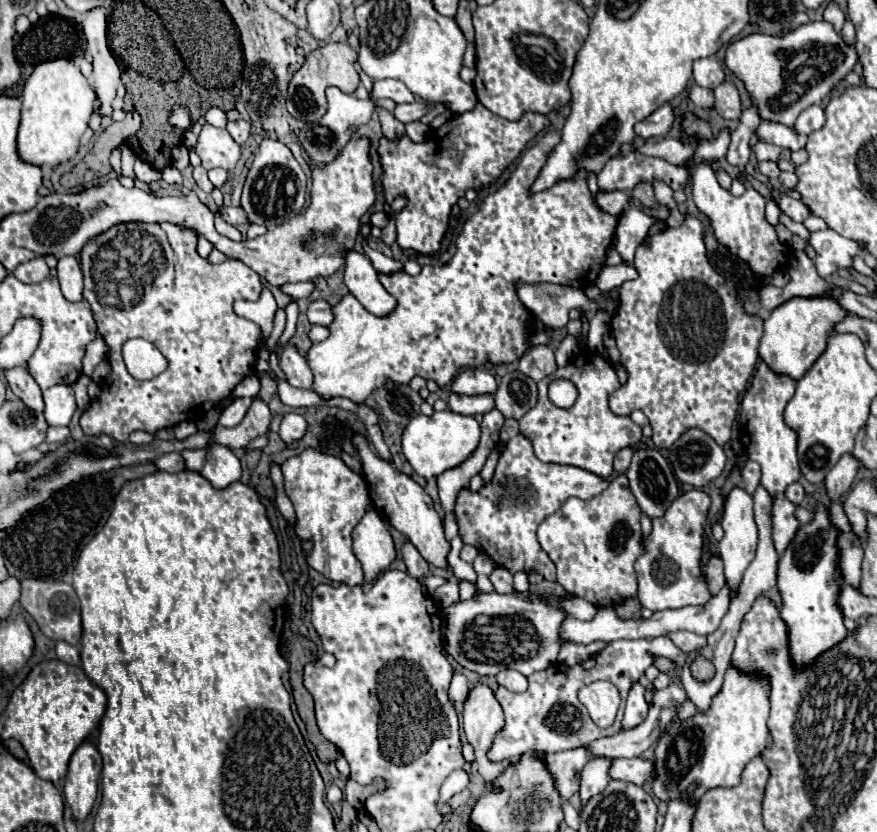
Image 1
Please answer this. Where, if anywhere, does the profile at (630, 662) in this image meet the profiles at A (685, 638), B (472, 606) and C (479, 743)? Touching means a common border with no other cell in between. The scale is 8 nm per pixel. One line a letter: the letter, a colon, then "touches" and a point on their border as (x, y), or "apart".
A: touches (677, 645)
B: touches (540, 670)
C: touches (496, 733)

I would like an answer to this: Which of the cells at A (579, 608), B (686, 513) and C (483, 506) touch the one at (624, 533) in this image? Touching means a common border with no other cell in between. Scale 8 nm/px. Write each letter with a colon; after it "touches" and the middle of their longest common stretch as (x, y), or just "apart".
A: touches (586, 600)
B: touches (634, 567)
C: touches (553, 513)

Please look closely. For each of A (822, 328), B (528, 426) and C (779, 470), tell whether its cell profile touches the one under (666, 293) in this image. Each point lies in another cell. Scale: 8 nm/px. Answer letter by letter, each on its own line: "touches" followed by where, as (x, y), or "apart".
A: touches (760, 339)
B: touches (609, 404)
C: touches (745, 390)

